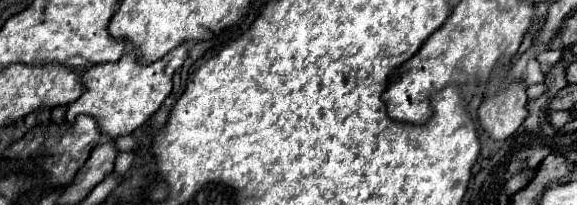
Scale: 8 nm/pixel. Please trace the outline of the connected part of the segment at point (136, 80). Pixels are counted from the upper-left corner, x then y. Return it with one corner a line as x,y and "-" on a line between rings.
185,42
183,46
175,46
175,50
167,52
161,60
151,62
147,66
133,48
129,48
125,56
121,56
117,62
103,62
91,66
81,76
85,92
81,94
81,98
67,106
67,120
75,122
77,114
89,114
99,122
101,132
109,138
131,134
145,120
149,120
157,112
161,102
171,94
171,80
175,72
183,66
187,56
189,44

